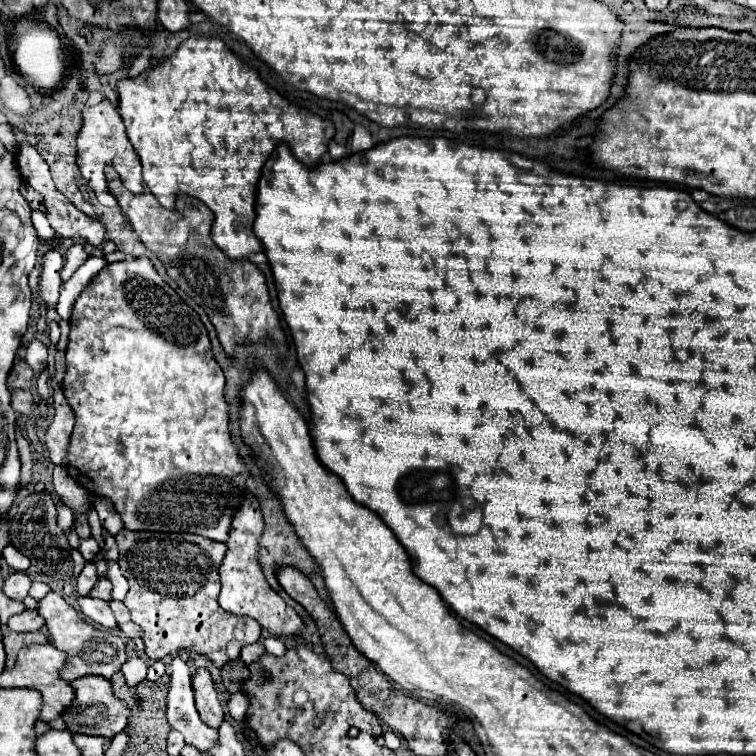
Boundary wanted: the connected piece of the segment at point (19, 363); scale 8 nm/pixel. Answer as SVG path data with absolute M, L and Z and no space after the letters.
M16 360L14 368L8 376L8 386L10 388L20 388L20 390L30 390L32 380L34 380L34 372L30 370L30 366L26 366L24 360Z

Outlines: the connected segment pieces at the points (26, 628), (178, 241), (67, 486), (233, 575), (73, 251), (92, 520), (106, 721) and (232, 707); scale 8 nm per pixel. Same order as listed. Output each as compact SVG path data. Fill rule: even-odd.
M24 610L22 614L16 614L8 620L8 628L14 632L34 632L34 630L42 630L44 628L44 618L34 610Z
M120 178L110 180L108 186L144 246L164 262L170 278L204 308L228 356L234 356L236 348L246 342L260 342L266 338L276 342L280 356L288 352L280 318L270 304L264 274L250 260L230 260L224 256L224 252L210 238L212 212L200 200L180 196L178 212L172 212L162 208L156 196L148 190L132 194L122 186Z
M56 466L53 470L53 488L54 492L62 498L66 506L70 506L76 514L88 510L88 492L66 474L66 468Z
M248 494L246 500L242 502L240 510L234 514L234 520L232 520L232 526L230 526L230 540L226 542L228 550L226 550L224 562L220 566L222 590L220 590L218 602L230 614L254 618L262 628L266 628L276 638L296 636L304 630L302 618L266 582L262 566L258 562L258 548L260 548L262 532L264 532L264 520L262 520L260 504L252 494Z
M82 245L71 246L64 258L64 266L62 266L62 280L68 280L84 262L86 262L88 255L84 252L84 247Z
M91 506L91 508L88 511L88 522L91 527L91 536L97 541L99 547L104 546L104 537L103 534L103 527L100 523L98 513L95 510L94 506Z
M82 676L82 678L74 680L72 686L76 690L76 700L62 716L62 720L68 724L68 728L72 732L102 736L102 738L112 740L116 734L126 730L132 710L120 698L114 696L114 690L110 688L110 680L106 680L102 676Z
M236 692L232 694L230 702L228 702L228 710L232 714L234 720L238 720L238 724L244 722L244 716L246 716L246 710L249 706L249 698L242 692Z

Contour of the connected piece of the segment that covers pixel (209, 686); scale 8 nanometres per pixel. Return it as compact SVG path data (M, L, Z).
M198 668L196 674L192 676L192 686L194 686L194 698L196 698L196 708L204 724L210 728L218 728L224 722L224 708L218 700L218 692L214 688L214 680L206 668Z

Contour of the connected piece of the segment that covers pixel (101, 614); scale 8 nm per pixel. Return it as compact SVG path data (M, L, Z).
M77 595L78 606L82 610L82 614L90 620L90 622L96 622L104 628L114 628L116 626L116 620L112 616L112 610L108 606L108 602L100 600L100 598L90 598L90 596Z

